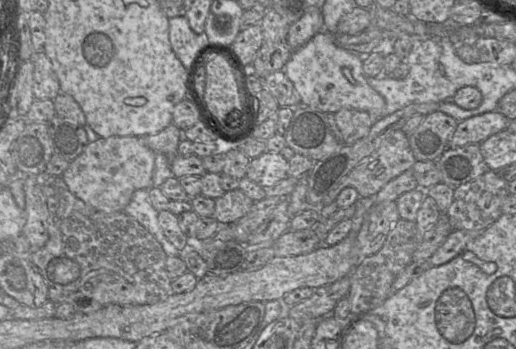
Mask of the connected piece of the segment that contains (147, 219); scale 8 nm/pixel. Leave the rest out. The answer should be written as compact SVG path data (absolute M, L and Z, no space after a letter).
M147 189L135 191L123 211L144 226L156 238L167 256L181 255L181 252L164 235L158 222L159 212L152 206Z

